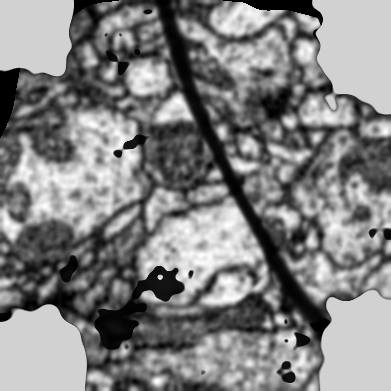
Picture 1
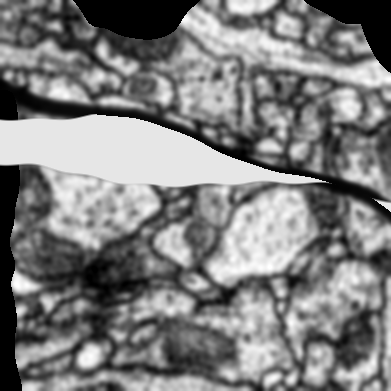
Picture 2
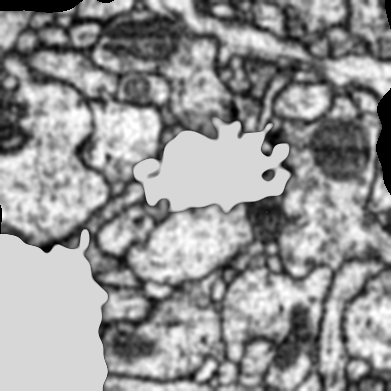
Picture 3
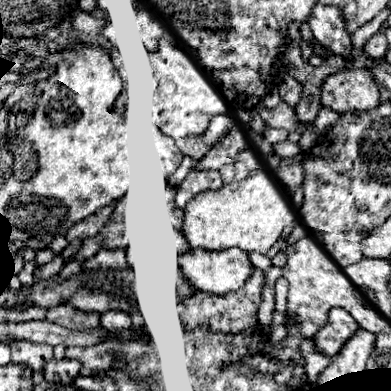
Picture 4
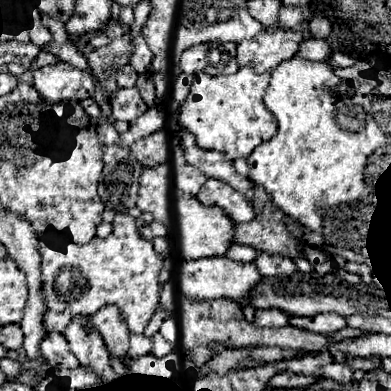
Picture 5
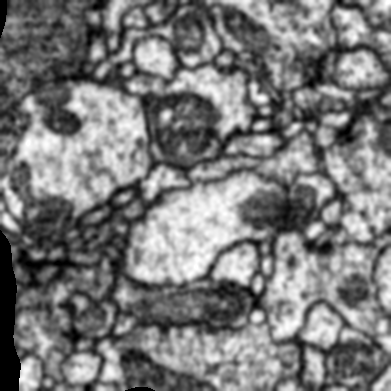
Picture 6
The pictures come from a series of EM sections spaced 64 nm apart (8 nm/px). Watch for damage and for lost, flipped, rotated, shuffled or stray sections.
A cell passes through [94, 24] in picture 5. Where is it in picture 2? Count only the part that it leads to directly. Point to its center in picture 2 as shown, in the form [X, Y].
[285, 26]

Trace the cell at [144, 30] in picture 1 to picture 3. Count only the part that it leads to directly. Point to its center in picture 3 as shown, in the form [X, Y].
[83, 34]

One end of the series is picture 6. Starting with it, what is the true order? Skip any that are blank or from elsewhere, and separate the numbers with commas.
6, 1, 4, 5, 3, 2

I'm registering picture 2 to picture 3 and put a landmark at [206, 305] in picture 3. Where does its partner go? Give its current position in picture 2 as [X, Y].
[268, 308]

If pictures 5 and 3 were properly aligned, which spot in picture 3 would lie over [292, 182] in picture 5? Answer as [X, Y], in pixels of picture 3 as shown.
[62, 209]

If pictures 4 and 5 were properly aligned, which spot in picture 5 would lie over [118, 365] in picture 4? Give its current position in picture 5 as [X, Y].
[267, 366]

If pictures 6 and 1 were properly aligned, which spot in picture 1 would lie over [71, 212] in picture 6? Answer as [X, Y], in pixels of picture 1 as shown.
[70, 238]

